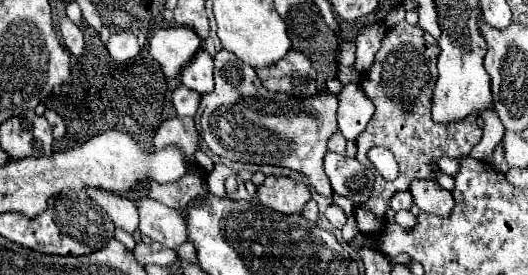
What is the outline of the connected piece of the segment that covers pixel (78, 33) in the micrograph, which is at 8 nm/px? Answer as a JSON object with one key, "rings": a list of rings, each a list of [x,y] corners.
{"rings":[[[62,17],[60,21],[60,31],[62,31],[62,41],[64,41],[64,47],[72,53],[72,55],[82,55],[84,51],[84,33],[82,29],[72,23],[68,17]]]}

